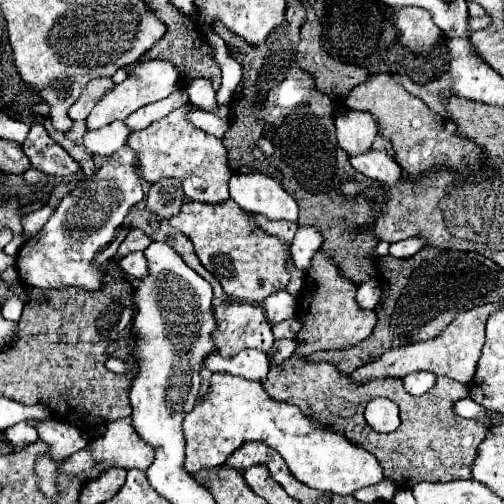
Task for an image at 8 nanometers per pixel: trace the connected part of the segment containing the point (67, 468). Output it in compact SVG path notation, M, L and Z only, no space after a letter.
M130 417L128 419L116 419L108 425L108 431L104 437L94 439L88 443L86 449L80 449L78 453L70 455L64 465L60 467L60 471L66 477L78 479L78 481L92 481L96 477L100 477L104 471L112 469L112 467L122 467L122 469L142 469L146 471L154 461L154 449L150 445L146 445L138 433L132 429L130 425Z

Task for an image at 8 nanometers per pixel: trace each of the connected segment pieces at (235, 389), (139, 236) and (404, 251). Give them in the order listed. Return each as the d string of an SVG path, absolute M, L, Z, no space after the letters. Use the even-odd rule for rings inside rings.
M212 373L210 389L196 401L192 413L184 419L186 437L186 471L214 469L248 441L264 441L276 449L288 463L292 475L312 489L330 491L338 495L352 495L354 491L374 485L384 479L380 461L364 447L348 441L338 431L322 425L296 409L296 405L272 399L262 383L234 377L230 373Z
M134 229L134 231L130 231L130 233L126 235L126 239L120 243L118 255L124 257L124 255L128 255L130 251L144 251L150 243L152 243L152 239L150 239L144 231Z
M412 237L412 239L406 239L406 241L396 241L396 243L392 243L392 245L390 245L390 253L392 253L392 257L408 259L408 257L412 257L414 253L418 253L422 247L424 247L424 239Z

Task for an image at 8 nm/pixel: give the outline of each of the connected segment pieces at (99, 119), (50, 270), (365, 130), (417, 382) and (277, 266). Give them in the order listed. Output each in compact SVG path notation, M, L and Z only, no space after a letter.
M136 61L134 63L134 77L128 77L124 83L108 89L94 105L94 109L90 111L90 115L86 117L86 127L88 129L100 129L116 119L126 119L130 113L134 113L138 107L160 101L164 97L168 97L170 93L174 93L178 89L180 77L176 73L176 69L172 67L172 63L168 61Z
M120 149L90 179L80 181L62 203L54 209L42 231L24 243L16 265L22 283L44 289L60 289L68 285L84 289L100 289L104 269L92 267L92 259L102 249L102 239L112 239L130 208L144 198L142 179L136 169L132 149Z
M348 111L336 117L338 145L348 153L348 157L368 153L372 149L372 141L376 133L378 133L376 121L372 121L370 113Z
M420 371L420 373L410 373L408 377L404 377L402 379L404 381L404 387L406 387L406 391L410 393L410 395L424 395L432 385L434 385L434 381L436 381L436 377L432 375L432 373L428 373L428 371Z
M232 199L224 205L188 201L184 209L170 219L170 225L182 231L194 243L198 259L220 281L226 295L264 301L268 293L286 289L290 279L286 271L288 245L266 235Z

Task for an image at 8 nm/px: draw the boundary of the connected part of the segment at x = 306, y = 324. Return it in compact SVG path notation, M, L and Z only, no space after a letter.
M318 251L312 257L312 265L306 273L304 293L300 293L300 297L296 297L298 299L296 317L302 323L302 327L296 335L298 349L294 351L294 355L310 357L316 351L346 349L346 347L358 345L364 337L368 337L372 333L372 329L376 327L378 319L376 319L374 311L360 309L358 303L354 301L354 295L356 295L356 285L348 283L348 279L344 279L338 273L338 269L330 263L328 255Z

